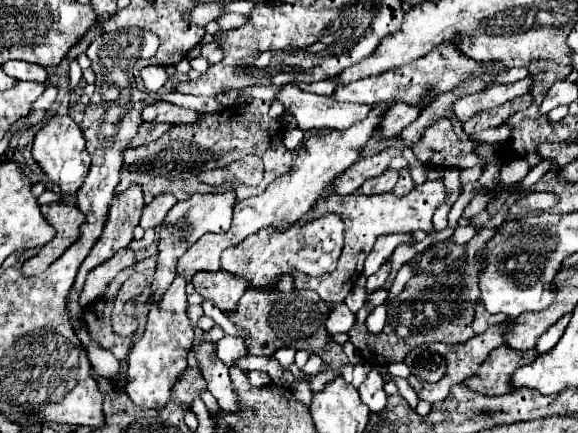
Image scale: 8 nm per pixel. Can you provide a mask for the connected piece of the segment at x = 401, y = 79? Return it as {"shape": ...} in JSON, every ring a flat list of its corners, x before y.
{"shape":[[446,40,442,44,438,44,432,52,428,52,426,56,422,56,420,60,406,64,406,66,396,66,390,68,378,76,368,76,364,80,356,80,344,86,336,86,336,90,332,92,332,98,338,102,358,102,358,104,380,104,380,102,388,102,388,104,412,104,412,106,420,106,422,108,426,104,430,104,438,94,442,92,450,92,456,86,460,86,466,76,470,74,480,74,484,84,490,82,490,70,486,66,482,66,482,62,478,60,470,60,454,40]]}

